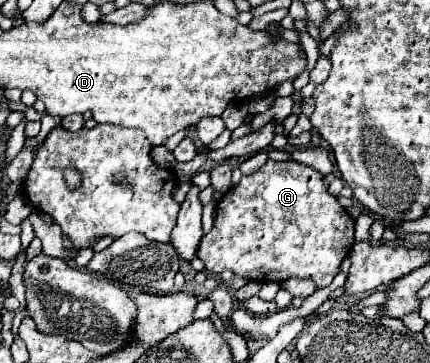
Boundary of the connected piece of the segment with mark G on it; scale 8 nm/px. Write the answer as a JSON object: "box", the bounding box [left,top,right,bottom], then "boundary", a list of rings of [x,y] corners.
{"box":[198,160,354,288],"boundary":[[[268,160],[258,172],[242,176],[224,198],[216,204],[216,222],[202,238],[198,258],[204,260],[208,274],[218,276],[222,270],[232,270],[236,276],[256,282],[284,282],[288,278],[310,278],[318,288],[330,286],[340,270],[342,260],[354,244],[354,218],[340,206],[338,198],[328,192],[324,176],[298,162]]]}

